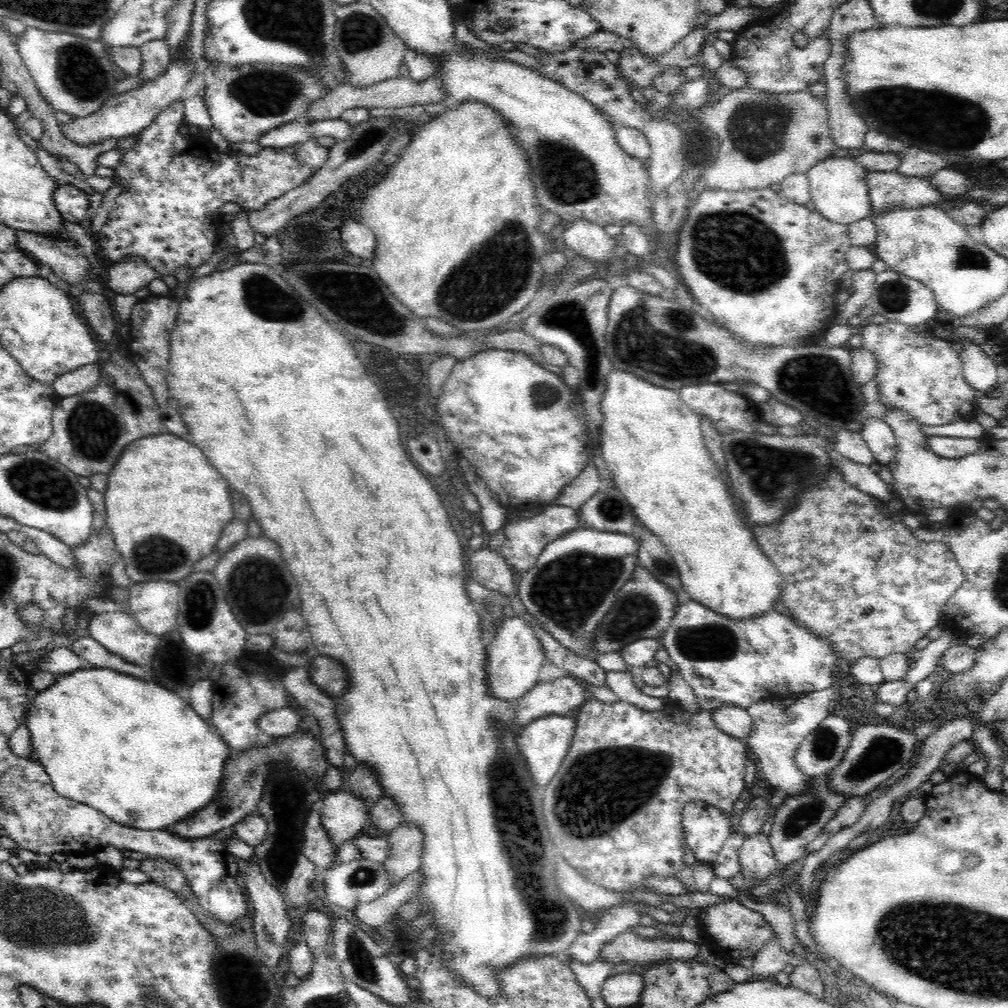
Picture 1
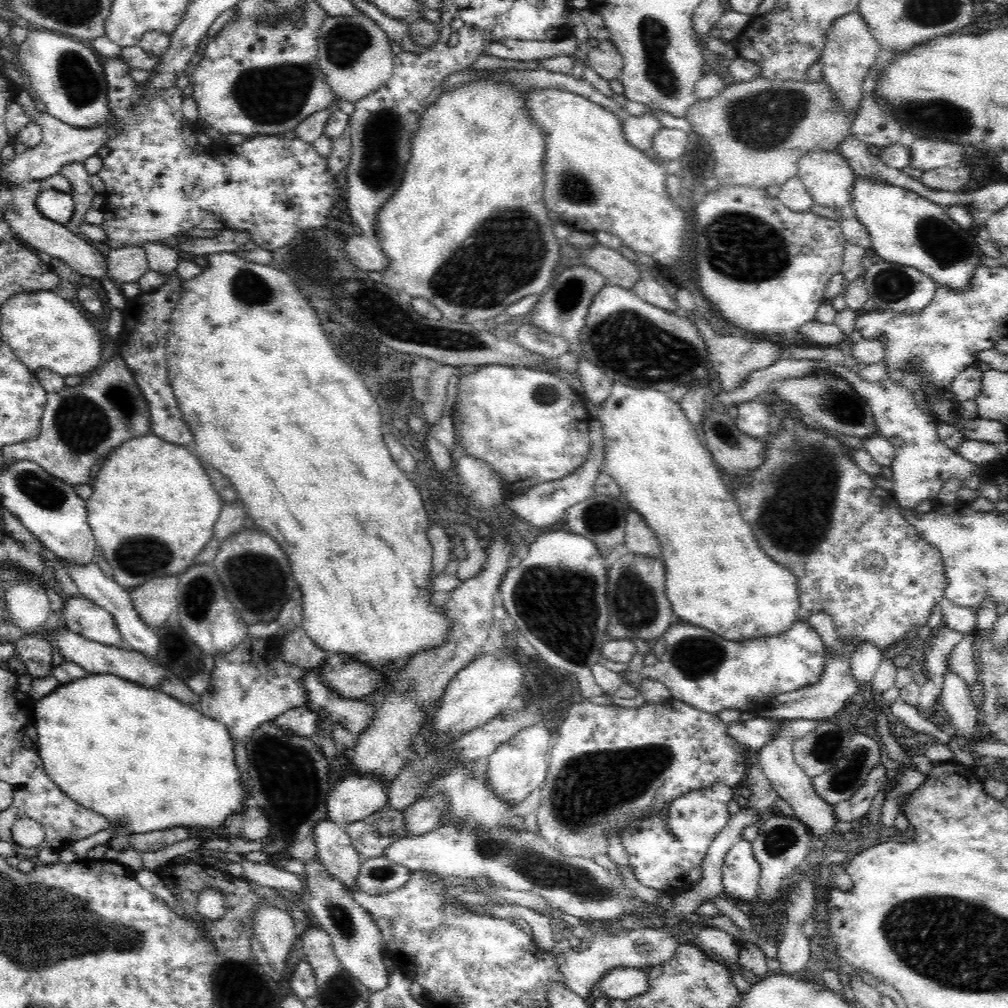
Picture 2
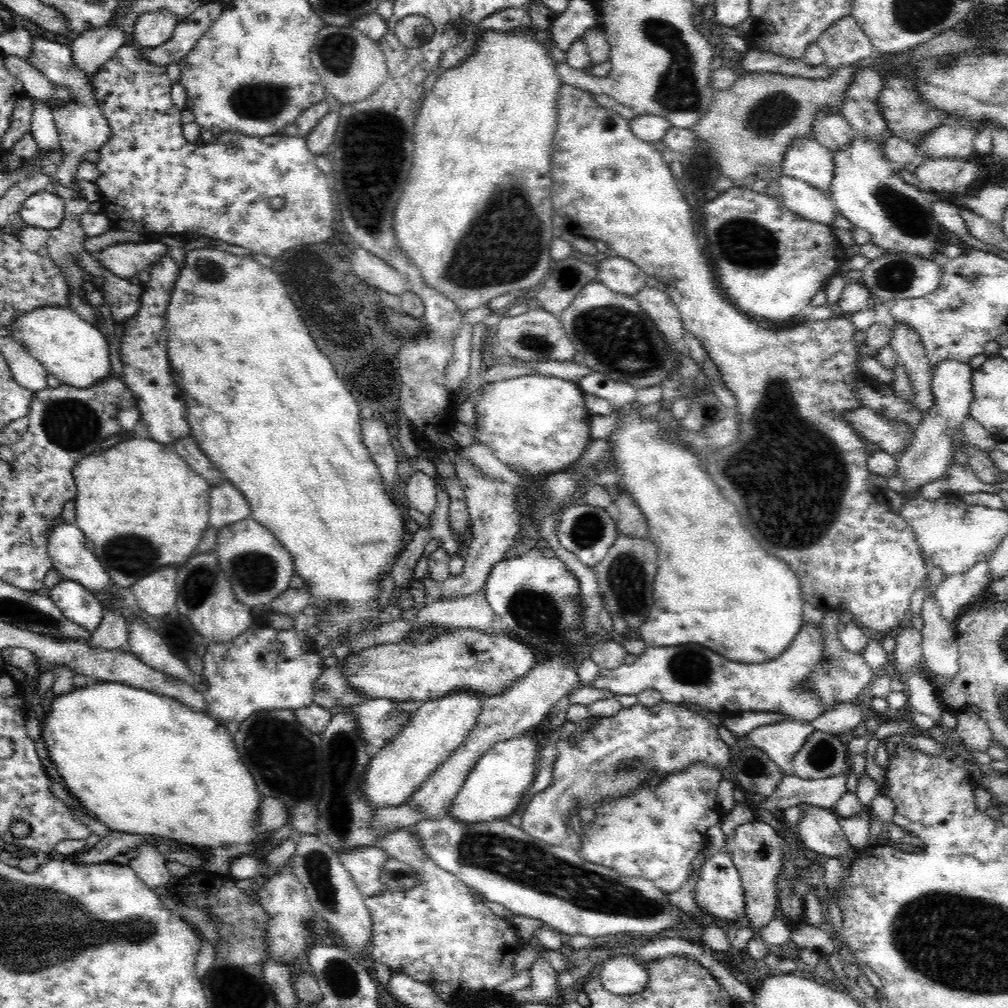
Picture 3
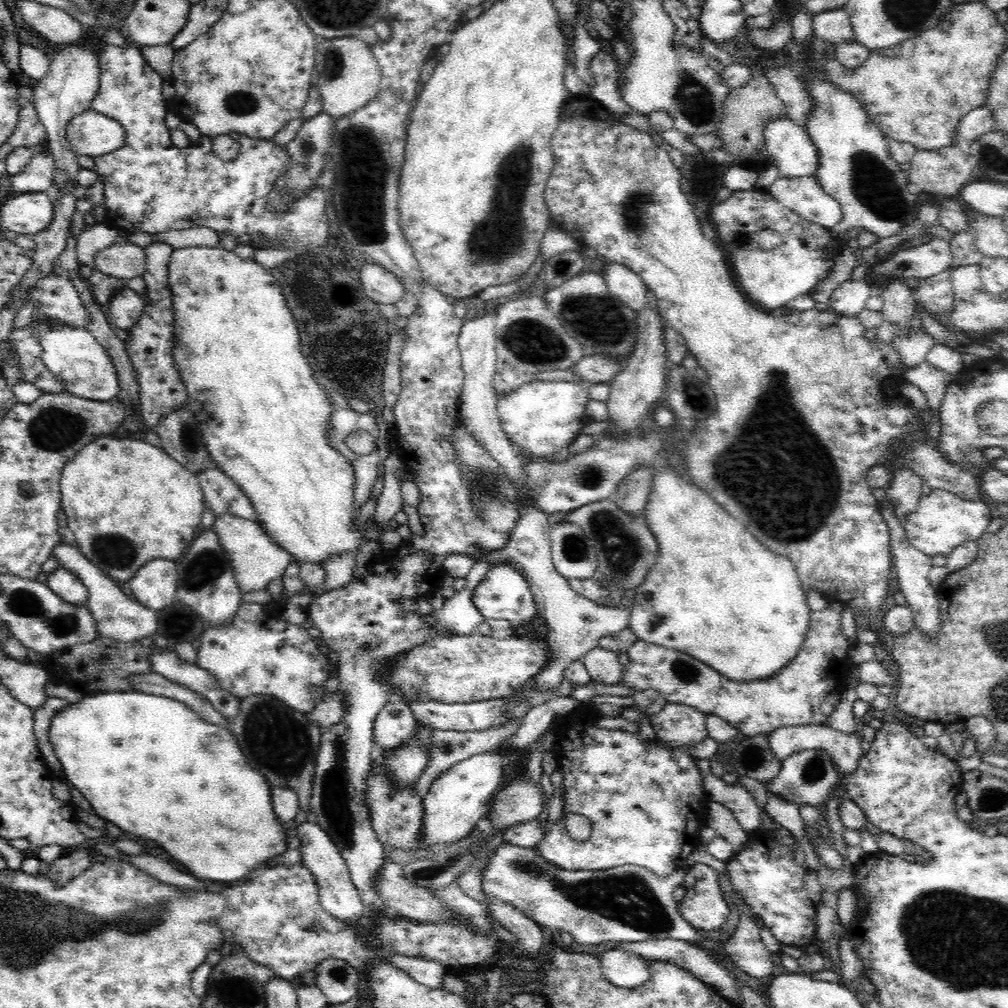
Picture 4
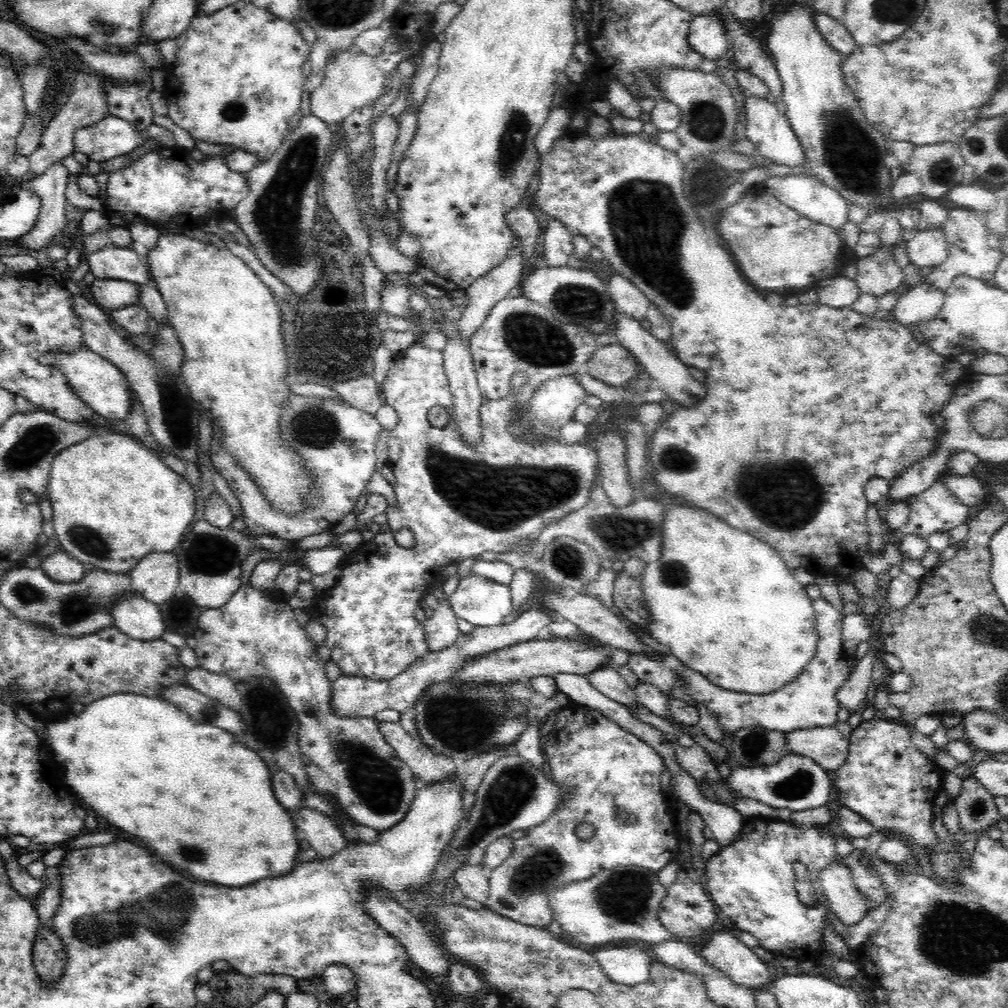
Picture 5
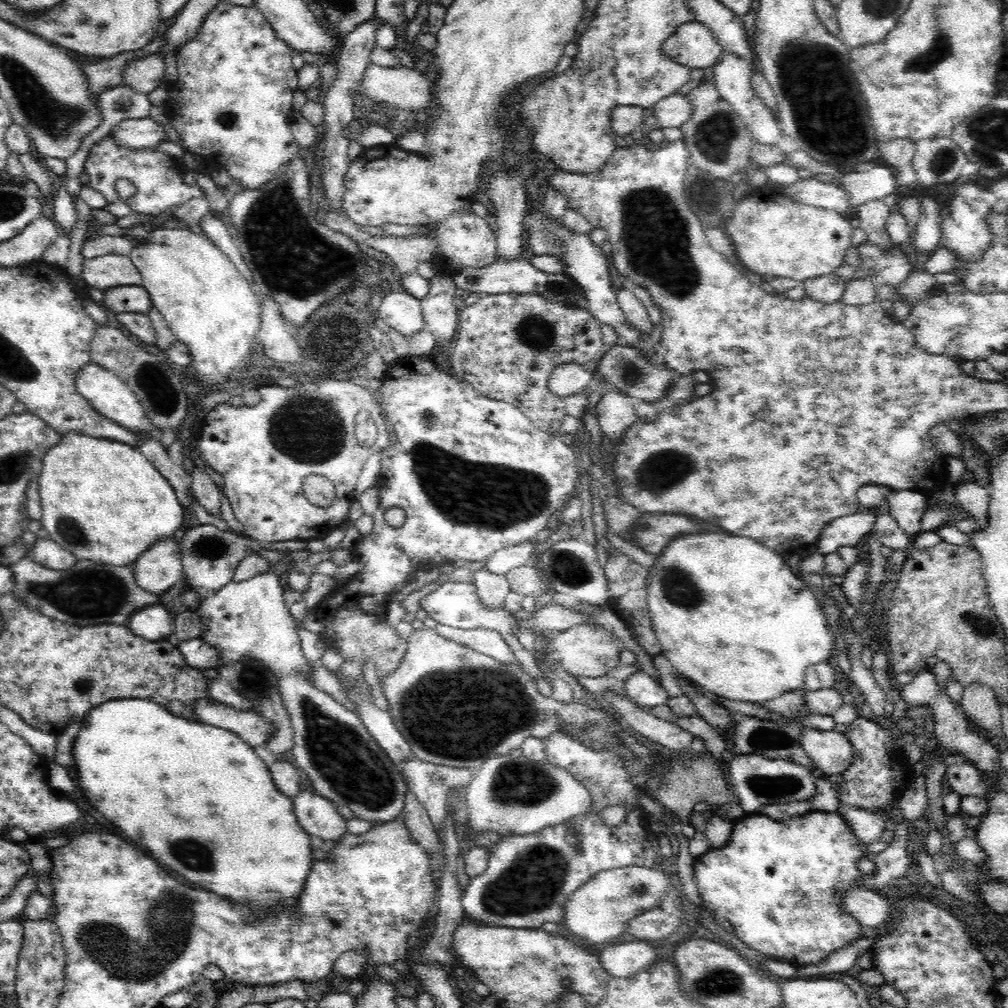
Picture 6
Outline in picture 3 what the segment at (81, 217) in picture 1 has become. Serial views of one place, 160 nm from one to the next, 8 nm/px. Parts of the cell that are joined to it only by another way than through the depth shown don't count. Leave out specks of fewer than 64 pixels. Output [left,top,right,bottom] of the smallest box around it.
[21,190,65,231]

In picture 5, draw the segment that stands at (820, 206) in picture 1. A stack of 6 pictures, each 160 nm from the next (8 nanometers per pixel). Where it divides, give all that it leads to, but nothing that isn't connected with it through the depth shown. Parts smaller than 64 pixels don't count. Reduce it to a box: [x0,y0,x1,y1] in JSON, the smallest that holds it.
[744,91,805,167]

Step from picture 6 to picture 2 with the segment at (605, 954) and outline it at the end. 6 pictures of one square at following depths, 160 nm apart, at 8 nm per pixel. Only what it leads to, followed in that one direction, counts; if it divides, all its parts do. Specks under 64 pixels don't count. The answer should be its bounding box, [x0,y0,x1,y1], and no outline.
[596,968,650,1000]

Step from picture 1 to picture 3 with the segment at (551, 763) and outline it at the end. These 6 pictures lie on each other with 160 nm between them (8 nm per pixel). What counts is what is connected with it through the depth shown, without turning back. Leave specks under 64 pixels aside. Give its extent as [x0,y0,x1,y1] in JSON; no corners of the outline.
[448,735,539,824]

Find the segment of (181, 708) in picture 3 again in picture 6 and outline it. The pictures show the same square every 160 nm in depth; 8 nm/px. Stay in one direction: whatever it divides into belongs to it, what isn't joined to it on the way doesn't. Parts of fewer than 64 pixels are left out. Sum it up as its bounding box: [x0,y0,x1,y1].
[72,698,315,913]

